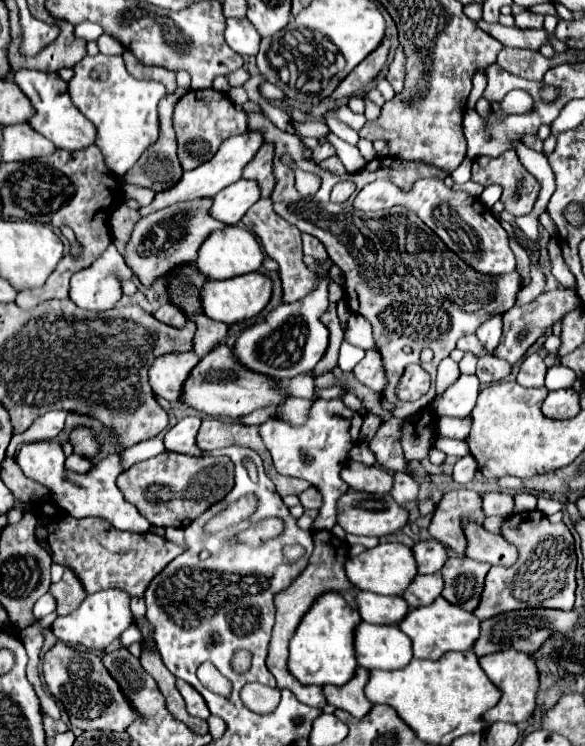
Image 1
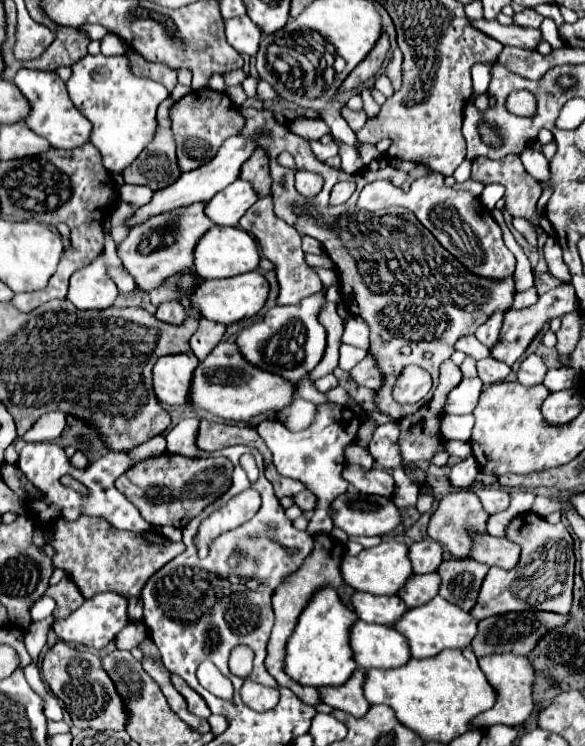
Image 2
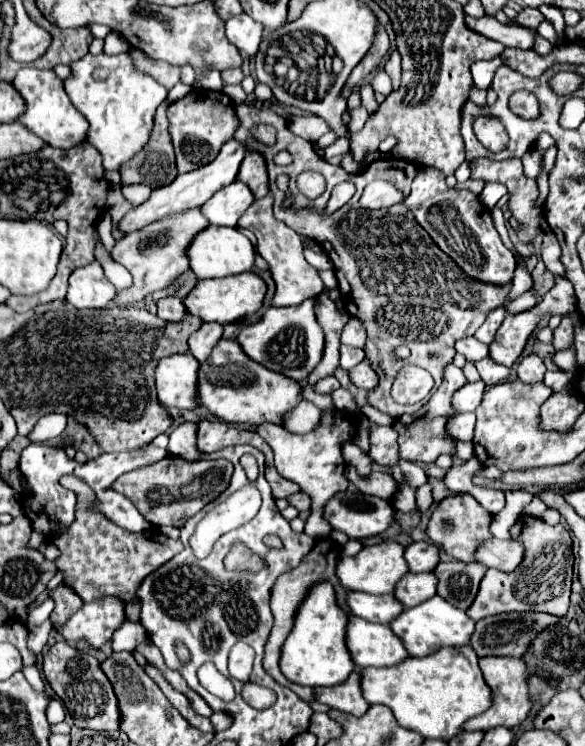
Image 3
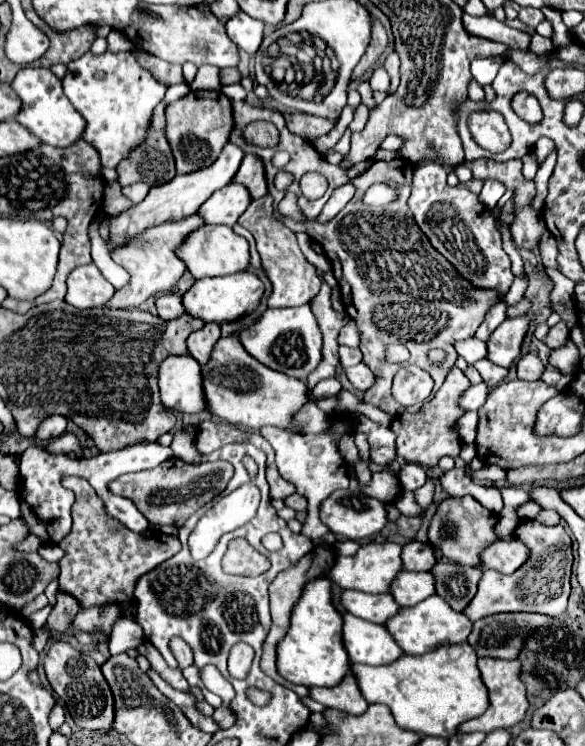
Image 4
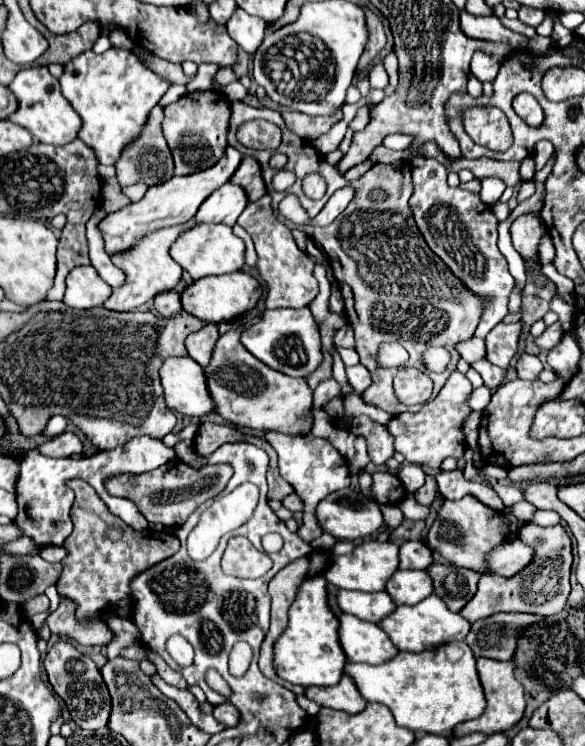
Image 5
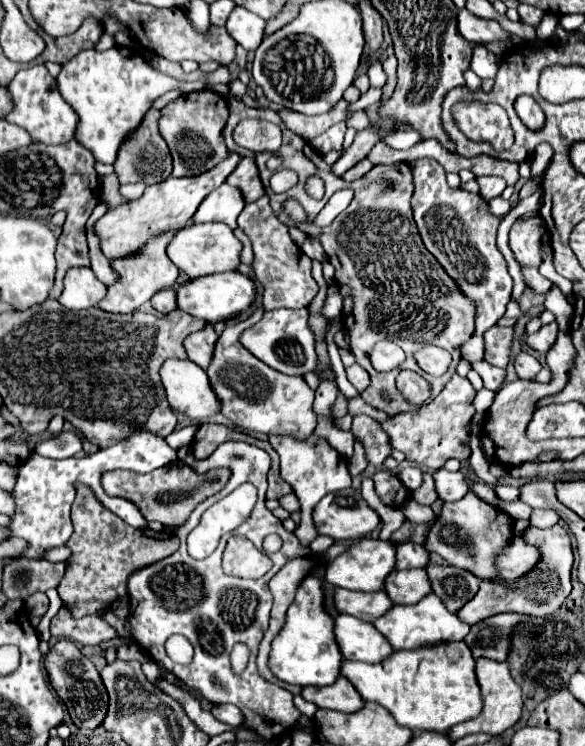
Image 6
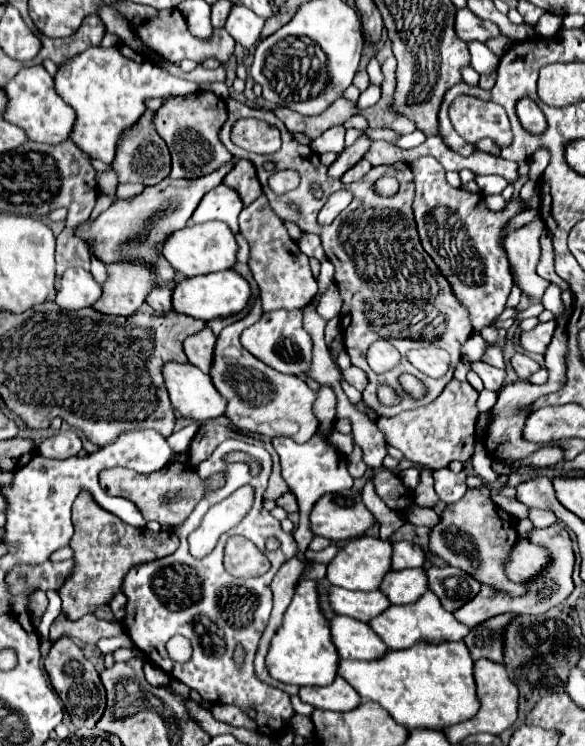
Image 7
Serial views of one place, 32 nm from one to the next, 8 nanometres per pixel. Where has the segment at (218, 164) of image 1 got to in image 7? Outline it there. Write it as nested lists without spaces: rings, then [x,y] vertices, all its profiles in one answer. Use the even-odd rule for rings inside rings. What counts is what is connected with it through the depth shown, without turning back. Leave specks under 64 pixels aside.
[[[232,156],[230,162],[222,164],[218,170],[206,176],[190,178],[190,180],[188,178],[182,178],[182,180],[166,178],[156,186],[144,188],[144,192],[132,200],[118,200],[100,218],[80,226],[78,236],[84,238],[86,242],[94,240],[94,252],[106,264],[120,262],[120,258],[146,258],[148,254],[154,254],[152,242],[160,242],[160,238],[166,238],[174,230],[180,230],[188,224],[202,196],[208,194],[214,186],[222,184],[224,176],[234,168],[236,162],[238,158]]]

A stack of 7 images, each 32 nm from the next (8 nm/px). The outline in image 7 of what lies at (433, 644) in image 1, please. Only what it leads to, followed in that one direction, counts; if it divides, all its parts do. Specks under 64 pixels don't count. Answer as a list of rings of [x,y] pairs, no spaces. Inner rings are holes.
[[[434,592],[424,594],[424,598],[420,598],[414,604],[390,606],[384,614],[376,616],[370,622],[370,626],[376,630],[376,634],[380,634],[380,638],[384,638],[384,642],[386,642],[386,646],[390,650],[412,648],[418,642],[440,644],[440,642],[450,642],[450,640],[462,640],[470,632],[470,628],[464,626],[462,622],[458,622],[454,618],[454,614],[444,610],[444,606],[440,604],[440,600],[438,600],[438,596]]]

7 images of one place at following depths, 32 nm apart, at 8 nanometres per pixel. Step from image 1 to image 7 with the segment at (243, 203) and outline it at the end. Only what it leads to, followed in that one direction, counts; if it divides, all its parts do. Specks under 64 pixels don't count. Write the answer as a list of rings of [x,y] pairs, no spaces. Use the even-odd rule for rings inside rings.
[[[220,184],[202,198],[196,212],[192,214],[192,222],[220,220],[226,222],[232,232],[238,232],[238,214],[242,212],[242,208],[244,204],[238,192],[226,184]]]

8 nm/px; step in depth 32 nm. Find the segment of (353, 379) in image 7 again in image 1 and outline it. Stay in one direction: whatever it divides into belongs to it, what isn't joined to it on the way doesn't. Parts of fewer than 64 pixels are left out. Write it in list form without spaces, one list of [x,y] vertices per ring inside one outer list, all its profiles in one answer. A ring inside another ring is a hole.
[[[376,348],[366,350],[366,356],[354,366],[352,372],[362,384],[372,388],[376,394],[382,394],[386,384],[388,384],[384,364],[382,364],[382,356],[380,356],[380,352]]]

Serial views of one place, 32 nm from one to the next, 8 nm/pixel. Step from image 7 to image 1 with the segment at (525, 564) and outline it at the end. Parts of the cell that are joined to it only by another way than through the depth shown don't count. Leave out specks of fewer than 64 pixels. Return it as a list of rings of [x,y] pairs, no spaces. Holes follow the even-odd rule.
[[[462,518],[462,530],[468,538],[466,556],[478,562],[498,564],[498,566],[512,566],[516,560],[516,546],[506,542],[500,534],[492,534],[478,522],[470,522],[470,518]]]

